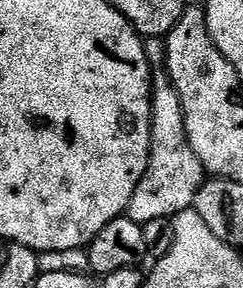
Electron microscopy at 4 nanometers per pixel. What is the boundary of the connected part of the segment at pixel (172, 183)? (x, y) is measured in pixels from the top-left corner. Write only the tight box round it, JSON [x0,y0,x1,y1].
[125,38,208,226]

